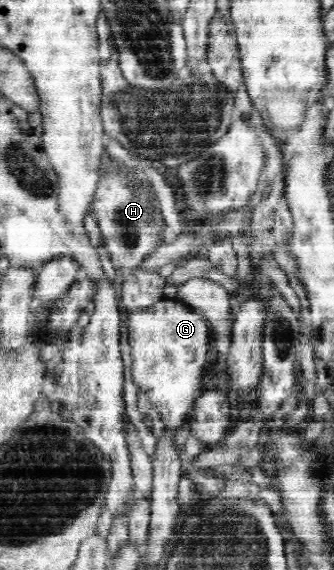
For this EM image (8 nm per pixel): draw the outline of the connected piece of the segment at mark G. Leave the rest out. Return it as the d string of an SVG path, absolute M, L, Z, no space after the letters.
M163 298L147 308L129 312L127 322L129 324L133 382L139 387L140 394L150 400L166 426L172 430L176 429L186 421L195 399L202 393L205 386L202 374L209 369L206 362L206 351L211 336L208 319L202 311L184 302Z

